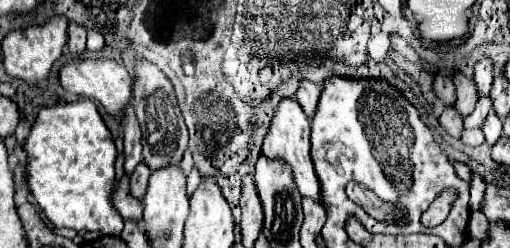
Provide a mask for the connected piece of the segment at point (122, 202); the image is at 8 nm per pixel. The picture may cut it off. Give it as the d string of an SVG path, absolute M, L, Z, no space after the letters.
M124 174L120 178L120 184L112 196L112 204L116 206L116 210L124 216L124 218L134 218L134 220L140 220L142 218L142 204L138 198L134 198L130 194L130 188L128 188L128 174Z

